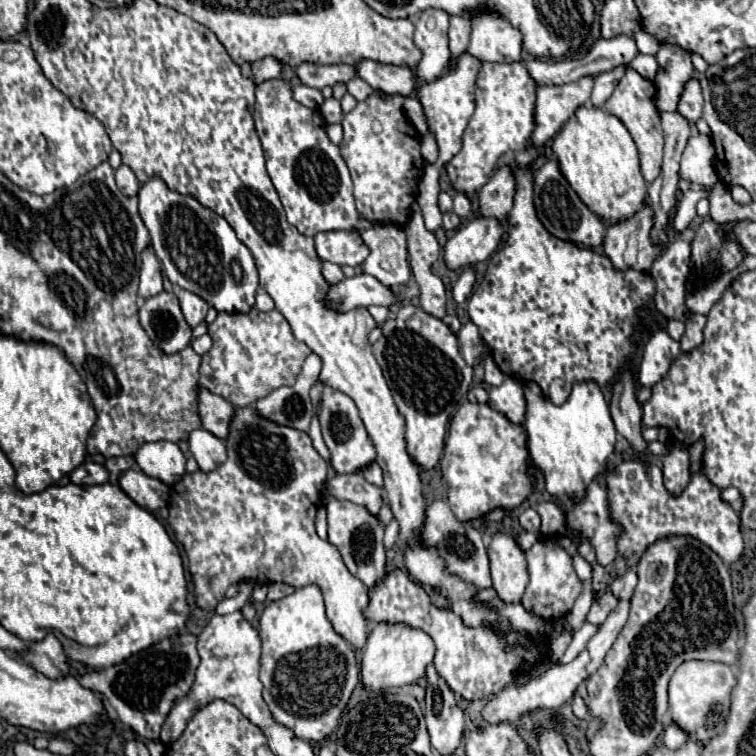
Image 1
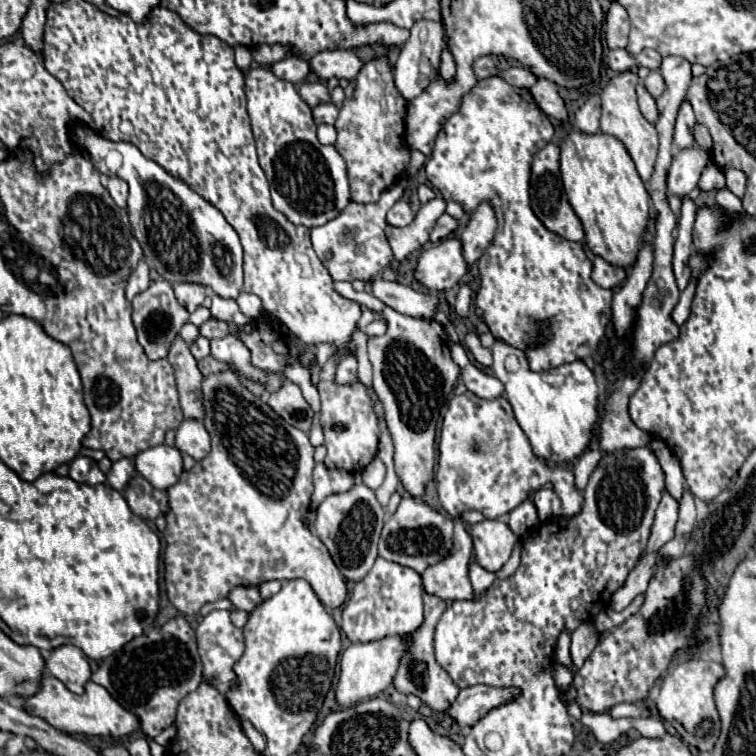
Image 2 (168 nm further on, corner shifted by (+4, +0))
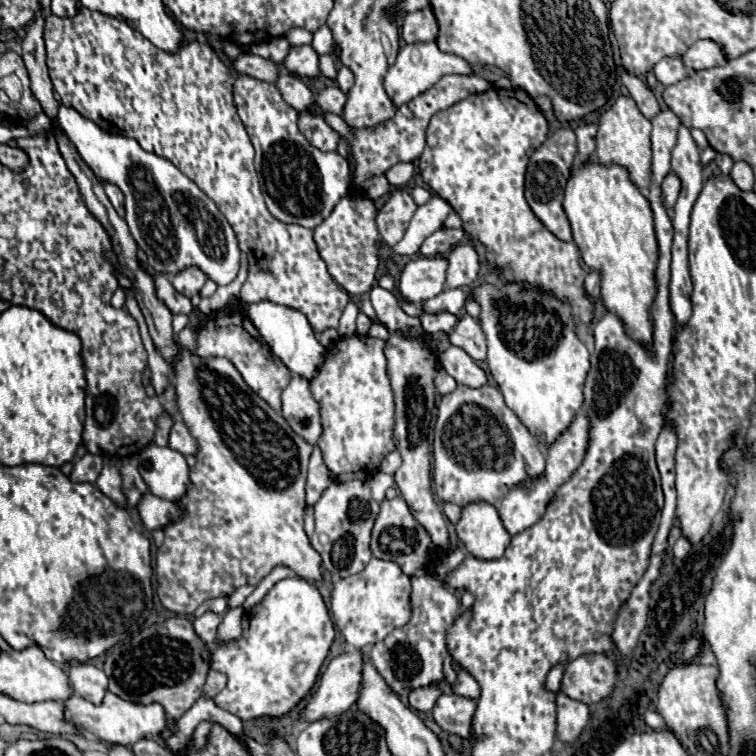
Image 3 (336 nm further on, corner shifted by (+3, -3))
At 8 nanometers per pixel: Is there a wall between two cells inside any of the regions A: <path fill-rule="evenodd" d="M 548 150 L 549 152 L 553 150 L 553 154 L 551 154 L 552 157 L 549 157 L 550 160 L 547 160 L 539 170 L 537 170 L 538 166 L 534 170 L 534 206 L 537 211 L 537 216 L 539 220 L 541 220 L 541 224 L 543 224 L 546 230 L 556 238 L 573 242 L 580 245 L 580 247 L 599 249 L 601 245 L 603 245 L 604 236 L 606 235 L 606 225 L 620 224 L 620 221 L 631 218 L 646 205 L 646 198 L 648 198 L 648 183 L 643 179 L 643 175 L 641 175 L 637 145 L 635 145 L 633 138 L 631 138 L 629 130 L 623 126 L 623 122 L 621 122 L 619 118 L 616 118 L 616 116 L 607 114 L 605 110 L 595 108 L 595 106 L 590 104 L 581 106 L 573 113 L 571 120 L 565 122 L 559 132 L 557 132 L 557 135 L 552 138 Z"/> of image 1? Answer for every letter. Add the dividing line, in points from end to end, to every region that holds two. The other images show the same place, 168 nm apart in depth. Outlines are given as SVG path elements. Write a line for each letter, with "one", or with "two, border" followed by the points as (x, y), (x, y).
A: two, border (552, 156), (557, 162), (560, 172), (576, 195), (606, 224)

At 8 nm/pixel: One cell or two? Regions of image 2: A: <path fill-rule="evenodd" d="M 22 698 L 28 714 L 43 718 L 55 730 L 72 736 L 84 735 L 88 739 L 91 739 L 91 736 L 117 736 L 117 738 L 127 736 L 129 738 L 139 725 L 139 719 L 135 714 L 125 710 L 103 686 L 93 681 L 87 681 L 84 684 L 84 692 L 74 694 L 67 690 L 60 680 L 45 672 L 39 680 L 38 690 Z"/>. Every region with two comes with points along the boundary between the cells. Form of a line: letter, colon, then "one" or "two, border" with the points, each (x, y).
A: one

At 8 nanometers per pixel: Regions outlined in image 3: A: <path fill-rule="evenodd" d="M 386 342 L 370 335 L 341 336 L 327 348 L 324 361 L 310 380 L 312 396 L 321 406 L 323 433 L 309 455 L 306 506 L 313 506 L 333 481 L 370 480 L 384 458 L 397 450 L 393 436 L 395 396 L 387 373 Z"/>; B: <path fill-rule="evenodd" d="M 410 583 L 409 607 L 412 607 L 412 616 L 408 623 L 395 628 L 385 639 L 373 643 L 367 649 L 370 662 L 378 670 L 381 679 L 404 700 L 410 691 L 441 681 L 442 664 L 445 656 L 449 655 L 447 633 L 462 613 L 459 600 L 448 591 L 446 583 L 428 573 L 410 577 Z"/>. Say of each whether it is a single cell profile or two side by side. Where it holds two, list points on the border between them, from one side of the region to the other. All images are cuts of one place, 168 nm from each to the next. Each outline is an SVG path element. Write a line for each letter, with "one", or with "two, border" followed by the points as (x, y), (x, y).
A: two, border (317, 445), (324, 466), (334, 480)
B: one

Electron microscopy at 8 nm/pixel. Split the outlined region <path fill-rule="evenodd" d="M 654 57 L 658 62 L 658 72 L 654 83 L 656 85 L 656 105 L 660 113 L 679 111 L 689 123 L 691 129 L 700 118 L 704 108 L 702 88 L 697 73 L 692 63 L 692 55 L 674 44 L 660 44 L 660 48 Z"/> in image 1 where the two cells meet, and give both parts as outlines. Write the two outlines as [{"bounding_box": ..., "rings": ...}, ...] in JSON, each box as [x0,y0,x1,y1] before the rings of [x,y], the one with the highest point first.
[{"bounding_box":[654,44,697,113],"rings":[[[660,44],[654,57],[658,62],[656,105],[660,113],[678,111],[678,103],[687,81],[697,77],[692,55],[674,44]]]},{"bounding_box":[678,77,704,129],"rings":[[[692,77],[687,81],[683,94],[680,96],[678,103],[678,111],[681,116],[684,116],[689,123],[691,129],[700,118],[704,108],[704,98],[702,88],[697,77]]]}]

